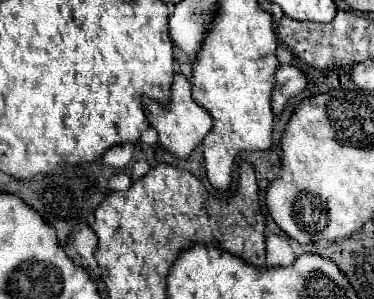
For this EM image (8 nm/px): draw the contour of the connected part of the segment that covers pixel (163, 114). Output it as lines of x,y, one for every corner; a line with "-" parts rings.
179,73
173,79
171,103
167,107
161,107
159,103
155,103
151,99
145,99
143,103
145,103
147,119
149,119
151,127
157,131
157,135
159,135
159,145
165,151
169,151
173,157
177,157
177,159
189,159
193,149
203,143
203,137
213,127
213,117
201,105
197,105
193,101
193,97
191,97
191,83

